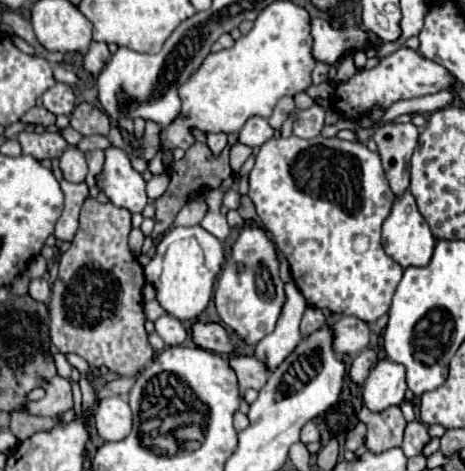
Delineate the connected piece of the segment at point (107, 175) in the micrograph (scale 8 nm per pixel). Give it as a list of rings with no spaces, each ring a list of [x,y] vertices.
[[[108,147],[102,171],[96,175],[96,183],[102,193],[116,205],[130,213],[142,213],[146,207],[146,191],[142,177],[132,169],[128,155],[118,147]]]

